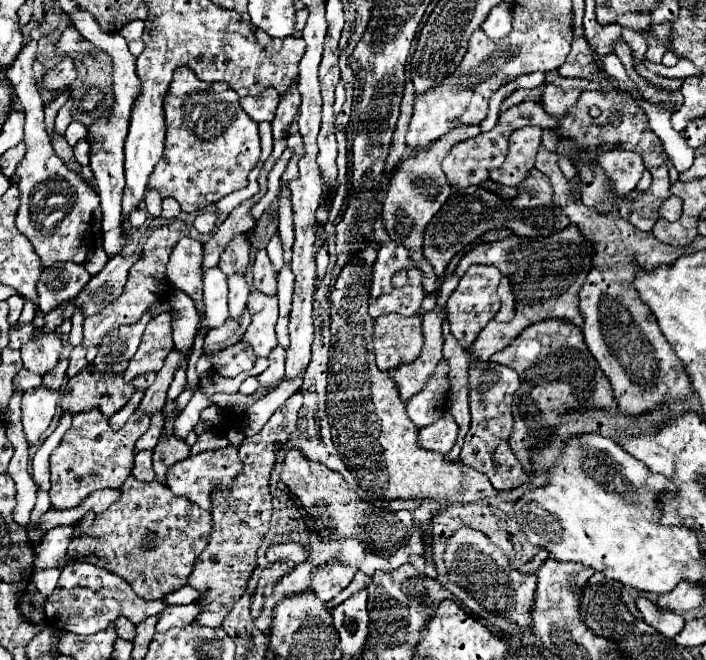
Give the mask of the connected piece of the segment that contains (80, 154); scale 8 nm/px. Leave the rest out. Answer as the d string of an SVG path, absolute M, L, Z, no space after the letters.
M80 140L80 142L76 144L76 148L74 148L74 154L76 154L76 162L78 162L80 166L88 166L88 162L90 162L90 158L88 158L88 154L90 154L90 144L88 144L86 140Z

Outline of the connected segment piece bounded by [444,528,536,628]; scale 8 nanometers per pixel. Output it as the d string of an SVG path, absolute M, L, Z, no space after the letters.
M460 528L448 540L448 548L444 552L444 562L448 566L448 574L452 576L452 580L462 582L464 588L466 586L474 588L474 598L478 598L478 602L486 610L494 612L496 616L508 618L522 628L530 626L536 576L522 574L522 572L510 568L508 558L482 532L476 532L472 528Z

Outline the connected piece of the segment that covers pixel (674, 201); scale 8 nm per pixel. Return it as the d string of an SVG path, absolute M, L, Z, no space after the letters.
M674 195L665 200L660 207L659 216L666 220L678 220L682 216L682 200Z

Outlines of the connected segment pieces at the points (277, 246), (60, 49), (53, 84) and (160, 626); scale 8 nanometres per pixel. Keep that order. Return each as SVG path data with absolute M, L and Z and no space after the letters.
M276 232L274 236L272 236L272 240L270 240L270 244L268 244L268 256L270 256L270 260L276 264L276 270L280 270L282 268L282 264L284 264L284 260L282 260L282 238L280 238L280 232Z
M67 27L55 45L57 55L70 52L91 53L92 50L88 41L80 38L79 32L74 27Z
M66 58L66 60L62 60L56 68L48 70L48 72L44 74L44 78L40 80L38 86L44 88L44 90L50 90L50 92L56 92L56 90L60 90L60 88L64 88L64 86L70 86L74 80L76 80L74 62L72 62L70 58Z
M188 604L188 606L168 606L162 614L160 614L160 622L156 624L156 632L166 632L174 626L188 626L196 620L198 616L198 606L196 604Z

